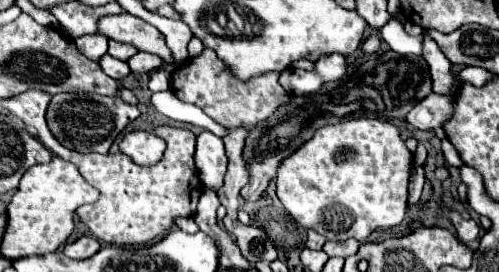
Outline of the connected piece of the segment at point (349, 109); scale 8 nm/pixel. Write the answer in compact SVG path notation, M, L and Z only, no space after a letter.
M394 51L376 53L372 59L360 63L346 83L338 83L332 89L322 89L314 95L292 95L288 103L278 107L266 123L258 123L248 131L244 145L244 159L250 171L248 183L242 187L244 201L258 201L276 171L288 155L292 155L302 143L310 141L322 125L334 125L350 121L354 117L380 117L380 119L404 119L406 113L426 95L430 95L428 63L418 55L400 55Z

